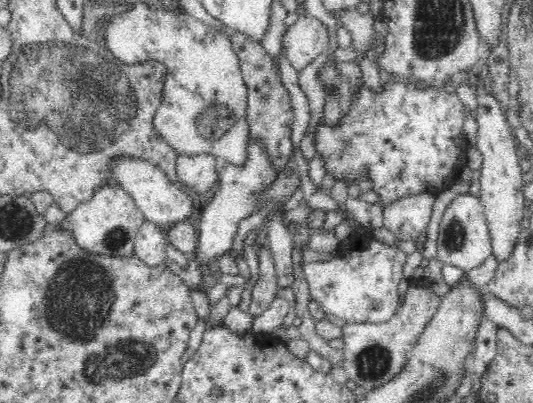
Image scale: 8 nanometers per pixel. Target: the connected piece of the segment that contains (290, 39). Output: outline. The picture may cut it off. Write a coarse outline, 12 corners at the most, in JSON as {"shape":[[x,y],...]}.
{"shape":[[312,16],[285,28],[282,54],[297,74],[328,48]]}

